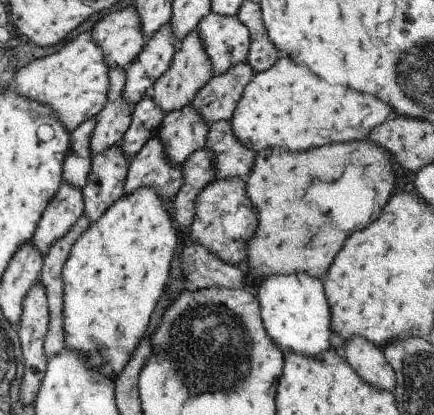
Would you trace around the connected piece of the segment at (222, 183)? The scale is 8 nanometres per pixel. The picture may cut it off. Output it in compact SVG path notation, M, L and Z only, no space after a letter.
M240 177L214 179L197 194L194 206L194 216L188 227L190 240L204 245L226 264L245 261L246 241L256 230L258 215L245 193L244 181Z

